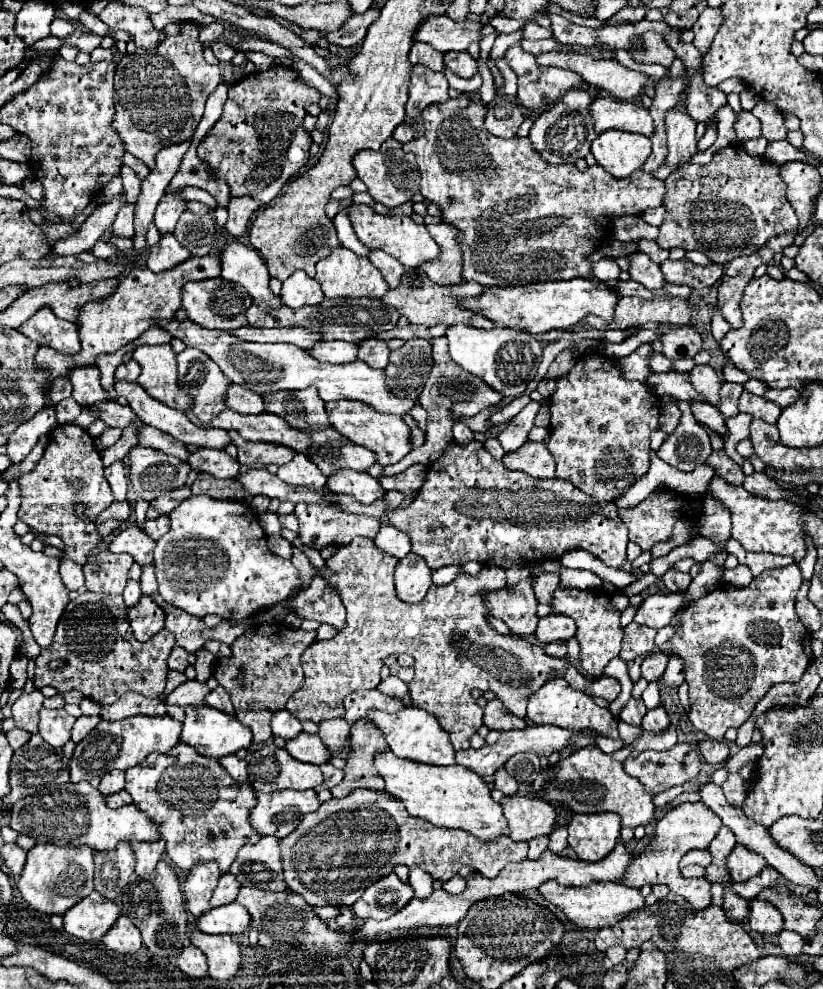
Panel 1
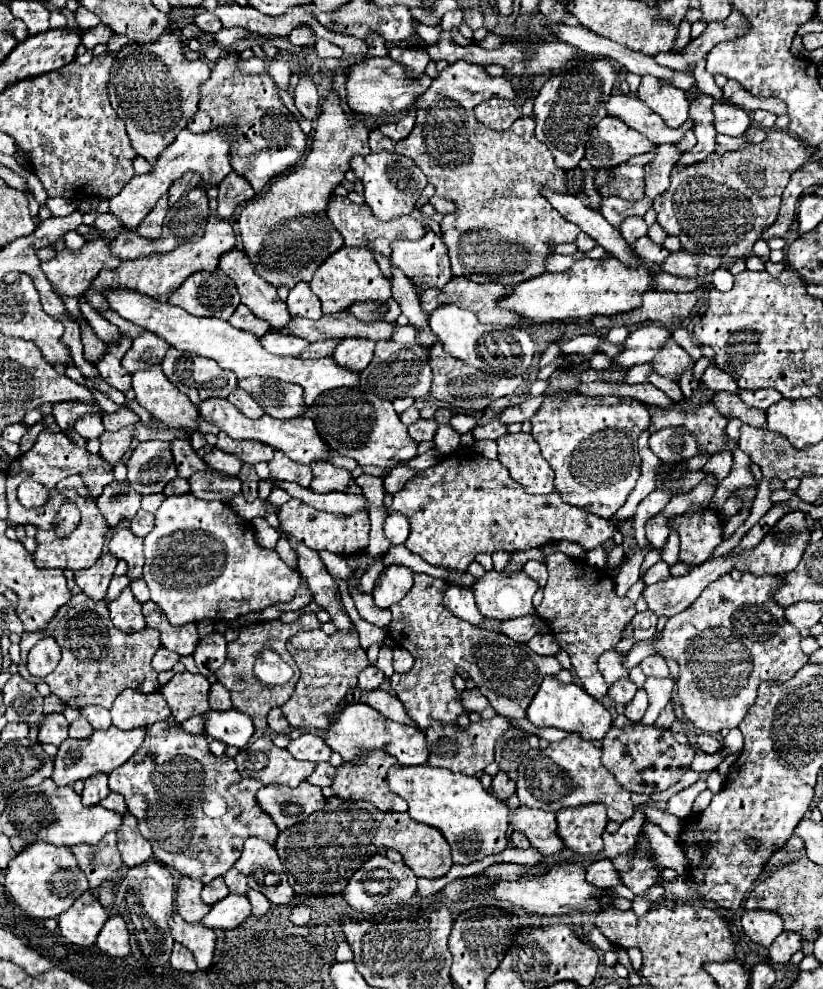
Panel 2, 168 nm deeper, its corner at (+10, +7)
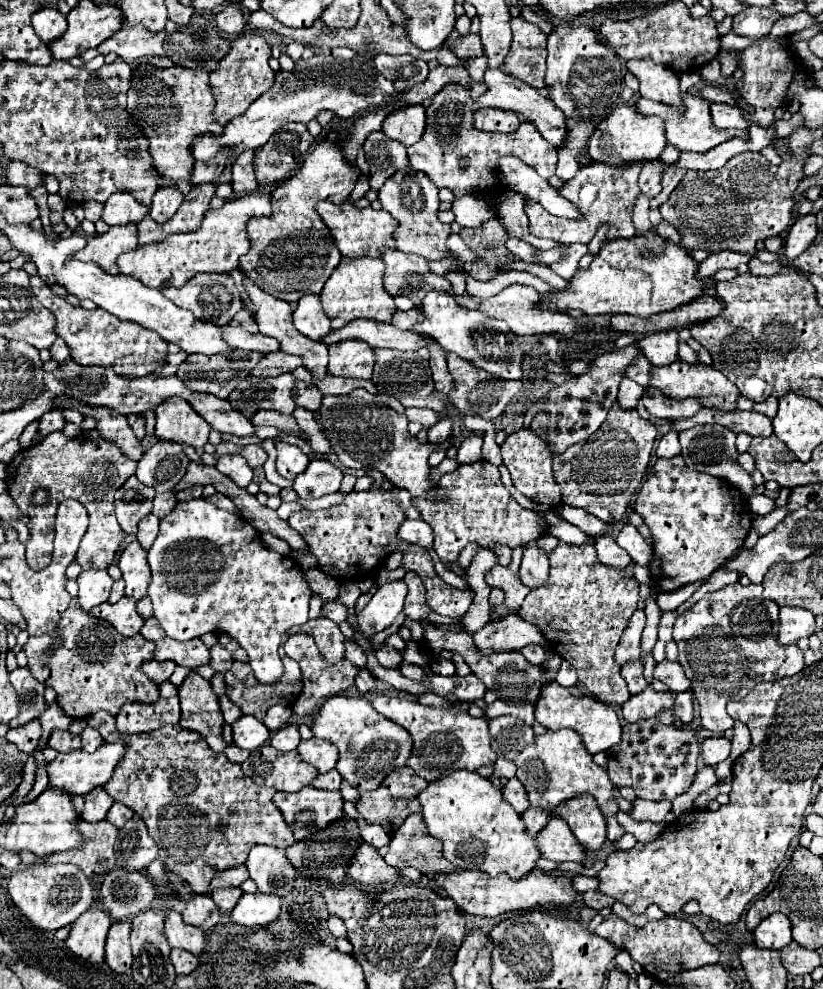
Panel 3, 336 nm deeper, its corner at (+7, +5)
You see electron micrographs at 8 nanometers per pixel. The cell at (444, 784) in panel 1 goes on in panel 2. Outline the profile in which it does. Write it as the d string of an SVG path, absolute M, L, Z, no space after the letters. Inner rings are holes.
M392 766L390 790L408 802L412 820L428 824L444 834L452 848L454 864L472 864L508 848L508 806L484 790L478 776L454 774L446 768Z

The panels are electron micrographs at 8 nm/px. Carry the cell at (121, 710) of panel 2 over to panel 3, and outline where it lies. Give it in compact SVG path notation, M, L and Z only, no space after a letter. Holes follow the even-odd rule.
M159 698L153 704L127 702L117 714L117 730L121 734L141 734L157 730L165 724L179 724L179 698Z

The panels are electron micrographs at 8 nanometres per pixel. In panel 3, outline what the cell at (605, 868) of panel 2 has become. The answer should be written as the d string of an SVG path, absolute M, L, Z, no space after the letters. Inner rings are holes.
M575 876L573 882L575 882L575 890L579 890L581 894L587 890L597 890L597 886L599 886L597 876L593 876L593 878L591 876Z

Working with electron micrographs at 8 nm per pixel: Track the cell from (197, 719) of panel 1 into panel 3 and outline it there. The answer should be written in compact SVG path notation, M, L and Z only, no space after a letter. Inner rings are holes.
M241 716L233 722L233 744L243 750L255 750L265 744L269 738L269 730L263 722L251 716Z

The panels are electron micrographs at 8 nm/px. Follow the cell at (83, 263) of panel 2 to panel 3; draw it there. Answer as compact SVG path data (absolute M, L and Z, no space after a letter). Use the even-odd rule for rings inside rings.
M113 226L105 234L89 238L87 246L73 254L75 260L95 262L107 274L117 274L115 260L119 254L137 248L137 226Z

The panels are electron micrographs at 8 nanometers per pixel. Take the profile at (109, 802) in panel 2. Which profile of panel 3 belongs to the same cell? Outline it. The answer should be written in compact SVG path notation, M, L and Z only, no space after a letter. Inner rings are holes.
M115 802L115 804L109 808L109 812L107 812L107 820L109 820L111 824L115 824L117 828L121 828L131 816L133 816L133 810L127 808L125 804L117 804L117 802Z

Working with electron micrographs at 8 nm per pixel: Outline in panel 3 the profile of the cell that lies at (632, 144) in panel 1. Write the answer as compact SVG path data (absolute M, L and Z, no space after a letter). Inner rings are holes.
M619 106L613 110L605 122L601 122L589 144L587 152L595 162L611 162L613 166L633 162L633 160L655 160L661 156L663 148L667 146L667 140L663 136L663 122L655 116L641 116L635 112L633 106Z

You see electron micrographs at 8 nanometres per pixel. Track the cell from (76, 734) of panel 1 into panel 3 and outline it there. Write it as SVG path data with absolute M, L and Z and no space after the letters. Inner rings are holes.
M85 728L83 732L81 732L81 748L85 750L85 752L95 752L99 746L103 744L103 736L95 730L95 728Z

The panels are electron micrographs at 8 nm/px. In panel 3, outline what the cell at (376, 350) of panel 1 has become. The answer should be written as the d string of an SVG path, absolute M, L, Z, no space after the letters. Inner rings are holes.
M341 340L329 346L329 374L343 378L371 378L373 350L361 340Z

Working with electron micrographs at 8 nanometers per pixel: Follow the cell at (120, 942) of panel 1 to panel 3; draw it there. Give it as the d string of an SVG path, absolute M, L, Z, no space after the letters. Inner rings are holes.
M113 922L105 942L105 962L115 972L127 972L131 968L131 946L129 946L129 922Z

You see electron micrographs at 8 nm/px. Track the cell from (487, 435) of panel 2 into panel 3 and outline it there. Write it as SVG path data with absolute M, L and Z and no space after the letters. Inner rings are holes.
M469 436L461 442L459 446L459 454L457 454L457 462L459 464L471 464L475 460L481 460L481 446L483 446L483 438L481 436Z

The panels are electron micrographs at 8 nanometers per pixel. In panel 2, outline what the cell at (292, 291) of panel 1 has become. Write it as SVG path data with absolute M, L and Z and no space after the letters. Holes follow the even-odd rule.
M298 282L290 290L286 304L288 304L290 316L300 316L300 318L310 318L310 320L320 320L322 316L320 300L306 282Z

